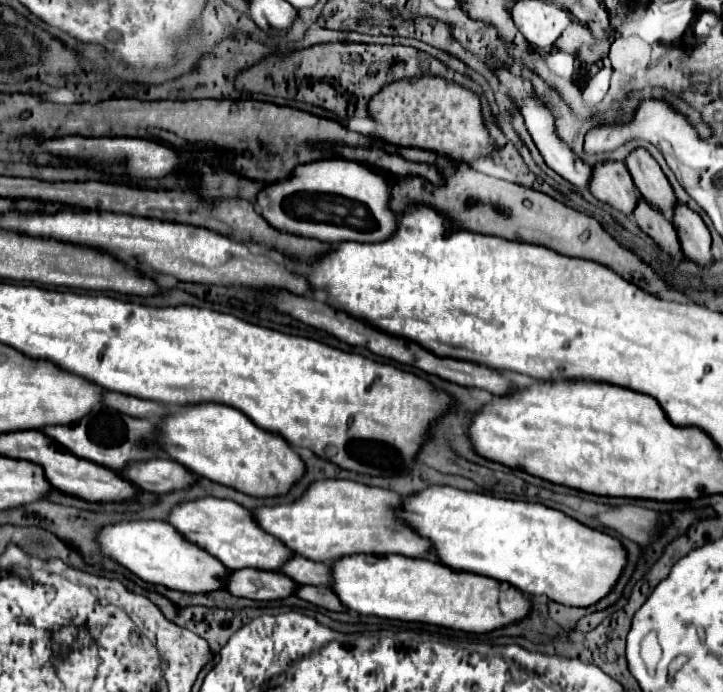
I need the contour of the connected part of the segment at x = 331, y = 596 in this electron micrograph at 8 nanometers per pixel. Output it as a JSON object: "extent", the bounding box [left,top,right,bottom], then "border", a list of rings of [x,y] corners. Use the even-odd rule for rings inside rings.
{"extent":[295,586,347,612],"border":[[[301,586],[301,588],[297,588],[295,594],[307,602],[311,602],[319,608],[331,610],[331,612],[345,612],[347,610],[329,586]]]}

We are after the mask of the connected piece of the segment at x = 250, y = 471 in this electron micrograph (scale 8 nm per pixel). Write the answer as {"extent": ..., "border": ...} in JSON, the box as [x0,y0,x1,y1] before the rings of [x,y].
{"extent":[159,402,305,496],"border":[[[211,402],[185,406],[163,418],[159,428],[161,444],[173,460],[201,478],[235,488],[247,496],[285,496],[305,474],[305,462],[283,436],[259,428],[231,406]]]}

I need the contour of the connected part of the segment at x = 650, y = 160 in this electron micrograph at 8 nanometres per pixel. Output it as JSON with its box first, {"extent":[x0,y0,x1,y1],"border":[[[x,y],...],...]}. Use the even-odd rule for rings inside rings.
{"extent":[625,148,675,214],"border":[[[635,148],[625,158],[625,166],[639,190],[639,194],[647,202],[655,202],[655,208],[659,208],[663,214],[671,214],[675,208],[675,194],[665,178],[661,166],[655,162],[655,158],[645,148]]]}

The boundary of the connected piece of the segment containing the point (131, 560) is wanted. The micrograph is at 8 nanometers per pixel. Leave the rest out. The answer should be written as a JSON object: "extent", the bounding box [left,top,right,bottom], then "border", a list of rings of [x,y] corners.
{"extent":[99,520,231,594],"border":[[[139,520],[107,526],[99,532],[99,544],[103,554],[129,568],[141,580],[149,584],[161,584],[169,590],[187,594],[209,594],[215,590],[223,590],[231,574],[231,570],[227,570],[215,556],[189,542],[169,522]]]}

